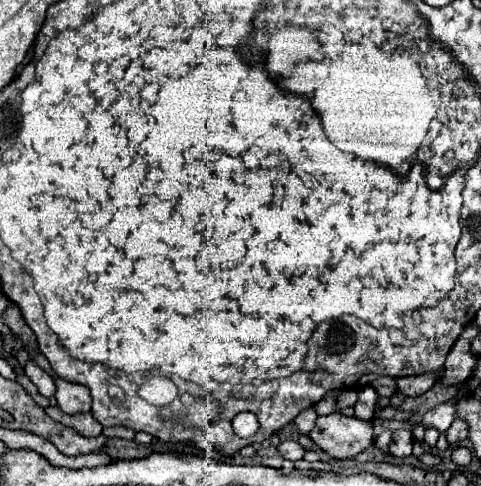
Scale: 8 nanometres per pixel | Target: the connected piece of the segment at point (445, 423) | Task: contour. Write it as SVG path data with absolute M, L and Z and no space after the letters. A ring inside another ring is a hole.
M454 400L444 402L436 408L432 408L430 412L426 412L422 416L422 426L424 428L436 428L438 432L446 432L454 420Z

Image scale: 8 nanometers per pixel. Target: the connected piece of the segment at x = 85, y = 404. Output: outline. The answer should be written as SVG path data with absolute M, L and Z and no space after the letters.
M54 378L56 380L56 404L64 414L80 414L80 412L90 412L90 392L88 388L80 386L80 384L68 384L66 380Z

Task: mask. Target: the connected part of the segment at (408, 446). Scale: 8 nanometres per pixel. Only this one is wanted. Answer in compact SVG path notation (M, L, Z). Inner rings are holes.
M394 430L392 434L392 442L388 444L388 454L404 458L412 454L412 434L410 430Z

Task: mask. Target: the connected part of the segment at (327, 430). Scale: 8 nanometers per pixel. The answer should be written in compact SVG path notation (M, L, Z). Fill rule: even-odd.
M340 410L328 416L318 416L314 430L308 432L312 442L328 456L342 460L354 458L374 442L372 422L348 418Z

